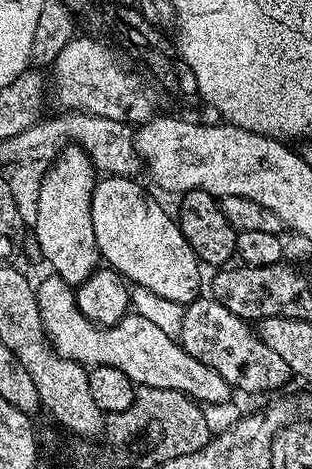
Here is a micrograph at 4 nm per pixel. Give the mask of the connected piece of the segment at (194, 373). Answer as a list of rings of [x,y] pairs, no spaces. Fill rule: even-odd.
[[[49,275],[37,285],[36,301],[51,348],[65,359],[86,367],[112,365],[123,371],[136,386],[176,389],[204,406],[219,405],[227,396],[232,396],[231,385],[221,379],[217,371],[193,359],[176,338],[165,335],[161,327],[134,311],[128,312],[115,325],[95,325],[80,311],[76,290],[56,275]]]

